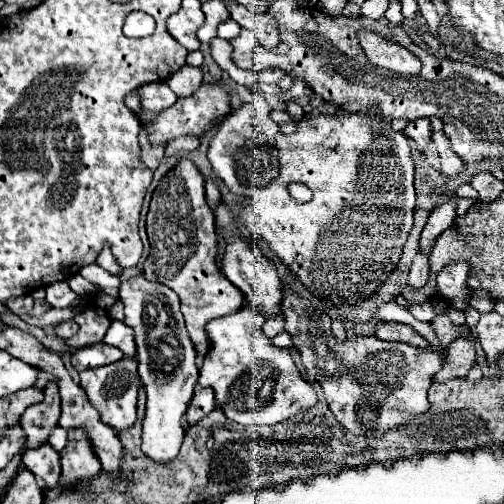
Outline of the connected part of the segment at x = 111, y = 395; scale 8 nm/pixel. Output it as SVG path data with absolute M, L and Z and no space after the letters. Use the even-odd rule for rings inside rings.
M122 358L120 362L96 370L84 370L80 374L80 386L86 390L90 404L100 412L100 422L116 432L130 428L136 420L136 394L140 384L136 368L138 362L134 358Z

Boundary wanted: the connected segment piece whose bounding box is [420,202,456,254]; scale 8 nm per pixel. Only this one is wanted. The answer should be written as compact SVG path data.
M446 202L446 204L440 204L438 208L434 208L428 216L428 222L420 234L420 252L424 254L430 254L432 252L432 244L436 242L436 238L448 228L452 226L456 218L456 206L454 202Z

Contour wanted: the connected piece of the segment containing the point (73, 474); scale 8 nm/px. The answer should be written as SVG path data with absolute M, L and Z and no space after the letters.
M68 430L68 444L60 452L60 462L62 476L58 486L64 490L100 472L100 462L96 462L96 454L92 454L88 442L84 442L84 434L80 434L80 430Z

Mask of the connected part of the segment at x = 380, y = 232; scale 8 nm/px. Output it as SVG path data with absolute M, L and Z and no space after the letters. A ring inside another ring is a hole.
M342 110L336 112L334 116L308 116L302 118L298 122L298 130L294 134L278 134L276 136L276 150L278 150L278 162L280 162L280 174L268 184L268 188L260 188L254 192L254 196L246 198L242 212L240 212L240 222L246 226L246 230L250 232L252 242L266 242L266 246L282 260L282 264L292 272L292 276L296 280L300 280L312 294L322 296L326 300L330 300L334 306L354 306L364 302L366 298L370 298L372 294L376 294L376 290L388 280L390 272L396 268L396 264L390 262L398 262L400 260L400 250L406 244L408 232L412 228L412 216L414 216L414 200L416 200L416 192L414 192L414 162L412 162L412 148L410 148L410 140L404 138L404 132L394 132L390 128L390 122L368 122L364 118L360 118L358 114L344 114ZM290 182L302 182L306 184L314 198L306 204L298 204L290 194L288 194L288 184Z

